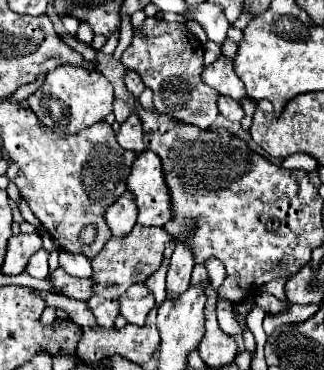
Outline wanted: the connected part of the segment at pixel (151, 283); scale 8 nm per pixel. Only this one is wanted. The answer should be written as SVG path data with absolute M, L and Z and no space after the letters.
M164 258L158 271L145 281L148 289L155 295L157 305L160 305L166 297L166 274L169 261L169 258Z

